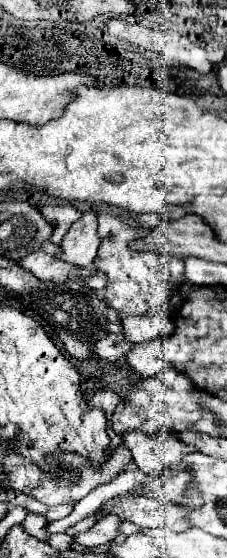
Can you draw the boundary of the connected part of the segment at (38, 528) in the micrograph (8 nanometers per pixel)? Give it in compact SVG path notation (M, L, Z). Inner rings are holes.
M29 514L25 520L23 520L23 528L31 534L31 536L35 536L35 538L39 538L39 540L49 540L49 530L47 530L47 526L49 526L49 520L45 518L45 516L41 516L41 514Z

